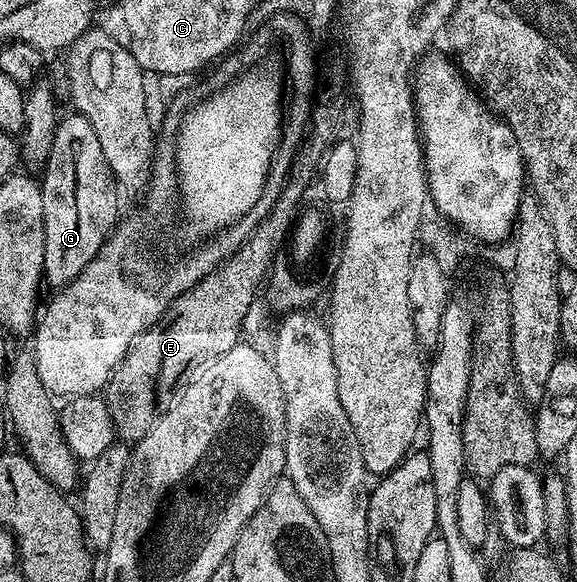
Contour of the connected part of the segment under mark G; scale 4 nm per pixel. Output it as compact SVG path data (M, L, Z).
M70 113L70 116L63 118L56 129L56 137L52 141L52 149L50 156L46 159L46 166L40 175L40 186L42 188L42 204L44 205L44 269L42 274L47 284L51 283L51 288L61 289L75 279L81 271L88 266L100 253L100 249L106 243L107 239L111 238L111 231L118 224L120 218L120 210L118 211L118 191L120 192L119 184L114 178L114 174L110 172L108 161L104 157L104 149L100 149L100 141L96 138L96 132L92 130L92 125L83 115Z

